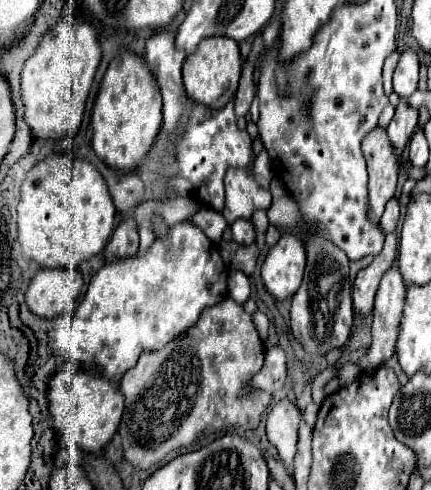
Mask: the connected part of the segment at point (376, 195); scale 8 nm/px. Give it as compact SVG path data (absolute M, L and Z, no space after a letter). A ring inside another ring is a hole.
M375 127L373 131L369 131L361 141L361 149L367 159L367 171L369 171L371 217L379 221L385 203L395 195L401 165L387 137L387 129L383 127Z

